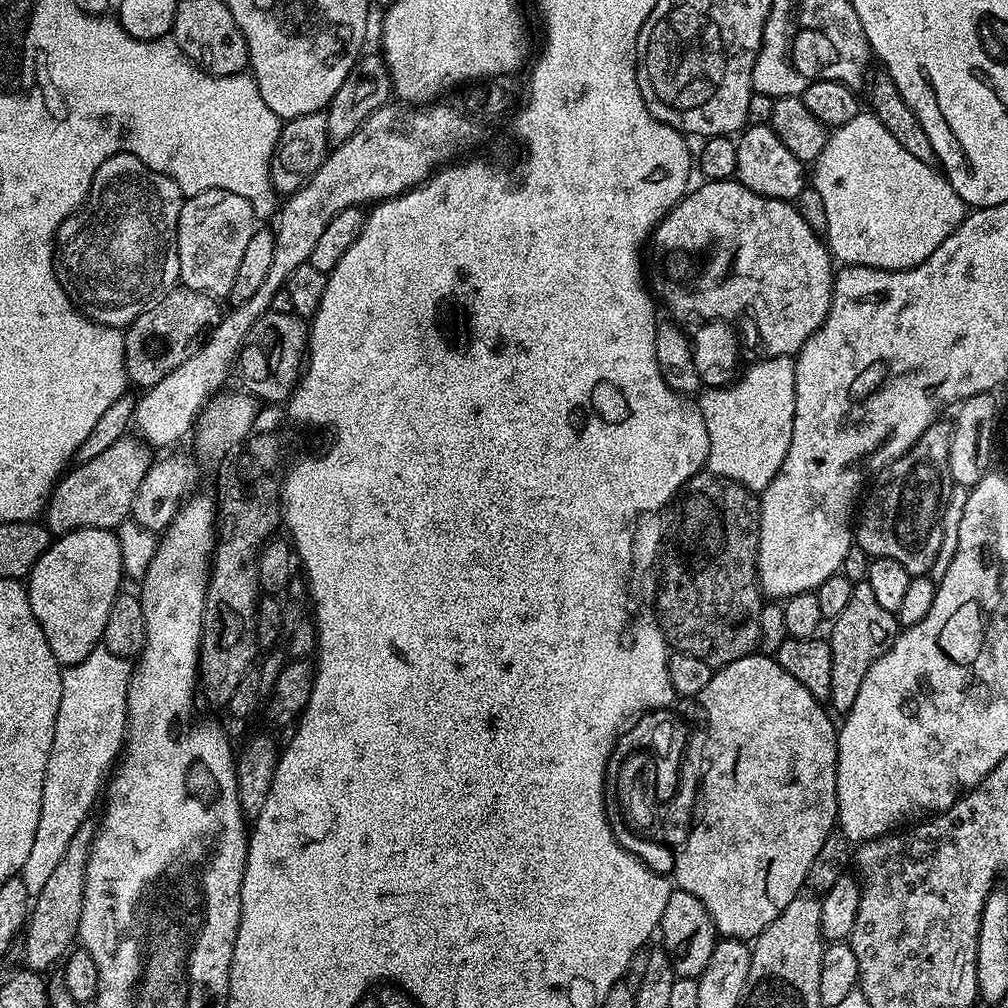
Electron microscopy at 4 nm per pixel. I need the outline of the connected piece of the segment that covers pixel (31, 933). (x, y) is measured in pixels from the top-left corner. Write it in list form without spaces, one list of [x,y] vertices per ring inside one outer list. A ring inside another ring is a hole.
[[[85,822],[77,830],[60,863],[47,879],[46,886],[43,886],[41,892],[31,901],[22,940],[24,936],[24,960],[28,963],[25,965],[33,972],[47,973],[46,970],[51,964],[58,964],[67,957],[77,939],[82,918],[88,850],[96,836],[96,828],[90,825],[91,823]]]

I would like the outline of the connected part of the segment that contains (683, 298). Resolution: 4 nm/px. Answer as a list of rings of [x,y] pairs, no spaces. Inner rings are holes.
[[[733,178],[731,180],[709,180],[707,182],[701,183],[701,185],[701,188],[693,187],[691,191],[685,194],[685,196],[681,198],[680,201],[678,201],[678,203],[674,205],[670,211],[667,212],[666,215],[664,215],[663,220],[661,220],[659,224],[657,224],[655,232],[653,232],[650,237],[650,248],[652,244],[652,276],[650,272],[650,284],[651,287],[654,289],[655,295],[659,297],[659,299],[660,296],[662,299],[664,299],[665,306],[668,307],[670,311],[672,311],[673,317],[671,316],[671,319],[673,321],[684,322],[680,320],[696,320],[695,322],[707,322],[709,320],[723,320],[733,325],[735,331],[739,333],[739,335],[742,337],[743,343],[747,345],[747,347],[749,344],[749,346],[752,347],[754,351],[760,352],[756,354],[759,354],[761,357],[795,357],[796,353],[802,350],[802,346],[804,345],[804,343],[806,343],[809,338],[820,329],[820,327],[822,326],[822,322],[826,318],[826,314],[830,310],[830,302],[832,301],[832,281],[834,279],[834,267],[832,268],[832,264],[834,265],[834,257],[832,253],[828,251],[827,243],[825,243],[825,241],[821,239],[817,232],[815,232],[814,230],[810,230],[810,226],[806,226],[806,222],[802,218],[802,214],[798,214],[795,203],[789,202],[787,200],[775,200],[774,198],[770,198],[769,196],[757,196],[755,192],[750,191],[747,186],[741,184],[739,179],[736,178]],[[712,267],[716,267],[717,276],[711,276],[711,274],[708,273],[708,271],[710,271]]]

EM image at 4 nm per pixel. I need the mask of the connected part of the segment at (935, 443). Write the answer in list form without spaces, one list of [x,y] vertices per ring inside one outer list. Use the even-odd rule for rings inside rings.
[[[951,423],[932,424],[922,438],[910,446],[910,450],[887,461],[875,473],[872,489],[871,484],[867,489],[868,501],[864,509],[862,504],[854,524],[854,544],[861,547],[868,557],[894,558],[894,562],[902,562],[902,566],[906,566],[912,577],[926,576],[934,566],[934,558],[938,558],[938,546],[942,542],[942,518],[950,489],[948,447],[951,441]]]

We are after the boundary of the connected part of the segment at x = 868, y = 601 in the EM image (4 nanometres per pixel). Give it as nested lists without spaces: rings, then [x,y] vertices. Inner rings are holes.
[[[867,582],[857,583],[850,594],[850,602],[846,610],[831,621],[833,668],[830,670],[830,708],[833,713],[846,714],[854,706],[854,698],[858,698],[858,690],[862,686],[862,678],[892,649],[893,642],[902,631],[902,625],[896,618],[896,613],[885,610],[874,598],[874,590],[870,590]],[[836,711],[836,712],[835,712]]]

